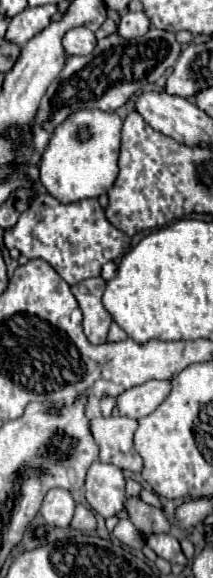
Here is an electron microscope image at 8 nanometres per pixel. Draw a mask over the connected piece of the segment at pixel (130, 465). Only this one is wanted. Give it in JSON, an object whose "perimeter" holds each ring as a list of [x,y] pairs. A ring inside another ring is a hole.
{"perimeter":[[[108,416],[108,418],[92,418],[90,432],[94,442],[100,448],[98,460],[104,464],[114,464],[122,470],[140,472],[142,458],[134,450],[134,430],[138,422],[126,416]]]}

